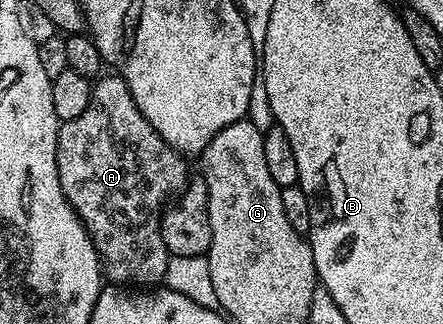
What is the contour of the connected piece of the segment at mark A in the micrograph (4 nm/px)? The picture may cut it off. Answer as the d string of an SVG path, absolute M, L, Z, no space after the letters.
M116 72L107 74L93 82L91 104L87 104L87 109L80 116L75 116L75 120L67 120L57 127L59 184L63 188L63 196L67 196L71 208L95 244L104 277L113 284L153 288L164 279L171 257L163 244L161 216L170 199L187 185L186 159L172 150L155 128L151 128L147 116L139 112L135 96L131 96L131 88L127 88L121 75Z

